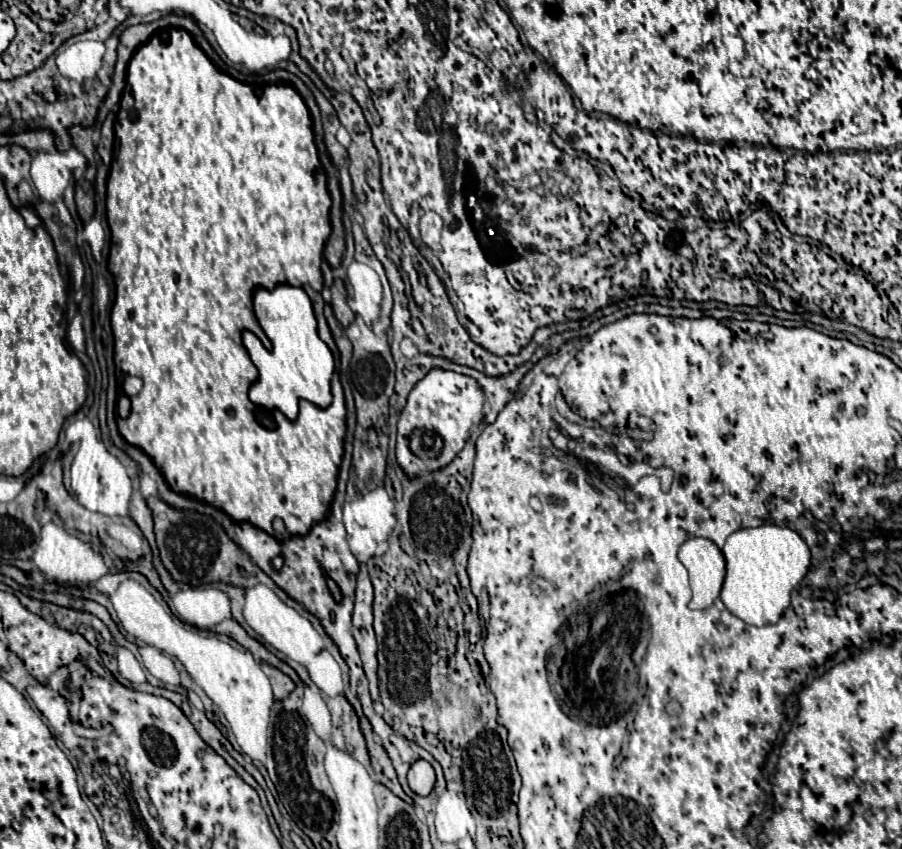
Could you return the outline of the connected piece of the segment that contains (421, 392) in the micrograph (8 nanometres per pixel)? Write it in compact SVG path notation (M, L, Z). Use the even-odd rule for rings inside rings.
M430 370L424 380L420 380L414 390L408 396L408 404L400 414L398 420L398 444L396 444L396 460L398 466L408 474L408 478L416 478L418 472L434 472L438 468L448 466L452 458L464 448L466 434L472 424L480 422L484 418L484 394L480 394L478 388L466 388L466 386L456 386L450 384L448 370ZM414 430L438 430L438 434L444 440L444 448L438 458L434 460L420 460L418 456L412 454L408 448L408 436Z

